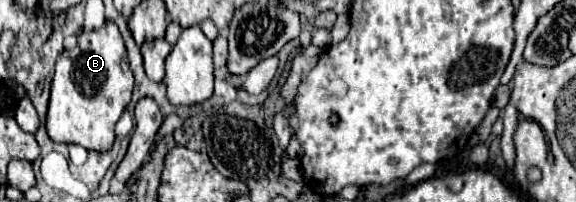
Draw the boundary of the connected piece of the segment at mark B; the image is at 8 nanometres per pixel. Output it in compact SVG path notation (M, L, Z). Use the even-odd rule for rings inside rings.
M105 21L101 29L81 31L77 35L77 47L71 51L63 51L57 57L55 77L51 83L51 99L47 113L47 133L57 143L77 143L87 151L109 151L115 141L115 123L125 111L133 91L133 71L127 65L125 43L115 27L115 23Z

